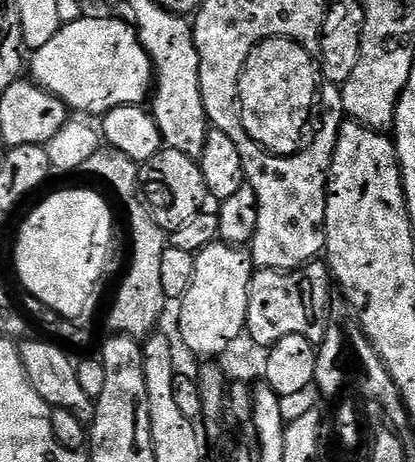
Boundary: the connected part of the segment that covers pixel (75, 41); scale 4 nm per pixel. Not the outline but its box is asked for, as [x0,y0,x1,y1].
[31,16,154,118]

